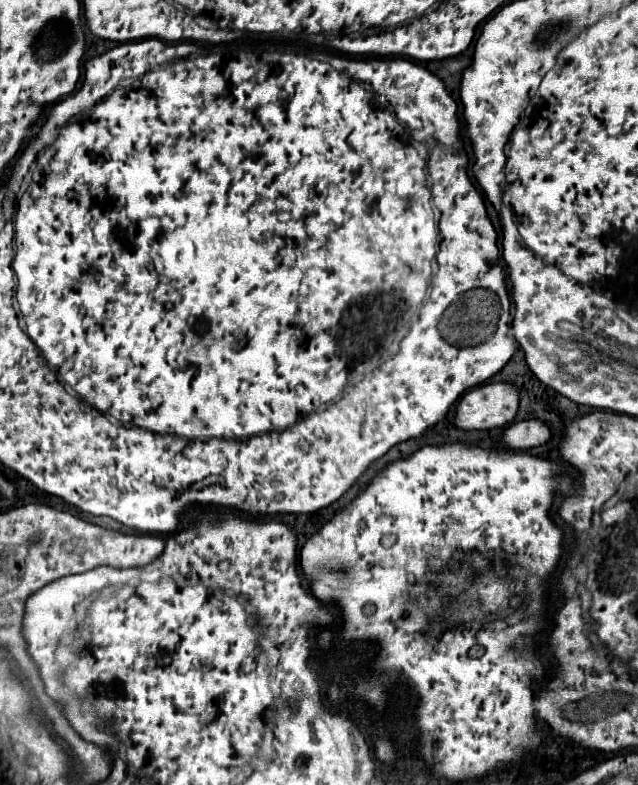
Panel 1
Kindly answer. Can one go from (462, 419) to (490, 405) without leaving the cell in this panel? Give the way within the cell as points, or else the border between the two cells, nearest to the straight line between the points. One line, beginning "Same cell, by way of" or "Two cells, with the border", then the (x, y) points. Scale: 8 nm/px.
Same cell, by way of (480, 413)

